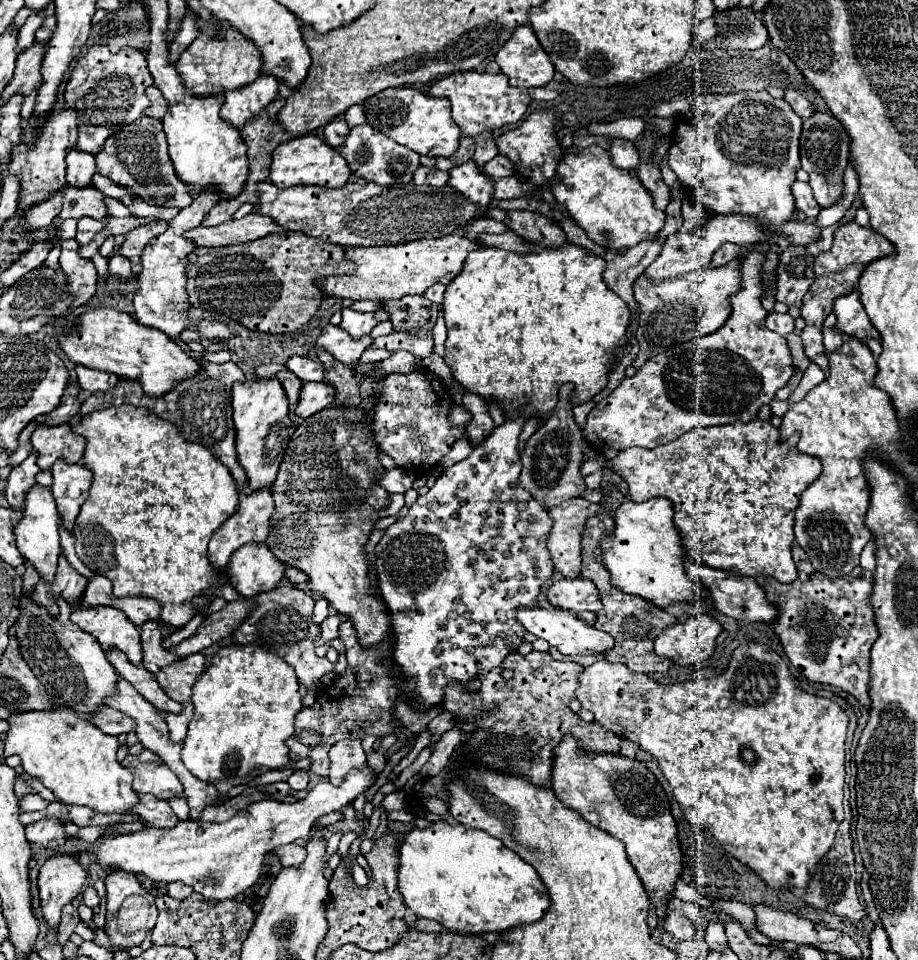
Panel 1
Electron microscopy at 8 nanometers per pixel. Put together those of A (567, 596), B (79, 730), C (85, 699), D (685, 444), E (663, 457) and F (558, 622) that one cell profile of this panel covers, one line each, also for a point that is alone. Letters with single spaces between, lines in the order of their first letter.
A
B
C
D E
F

